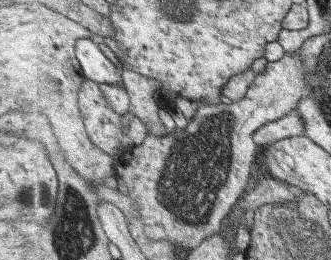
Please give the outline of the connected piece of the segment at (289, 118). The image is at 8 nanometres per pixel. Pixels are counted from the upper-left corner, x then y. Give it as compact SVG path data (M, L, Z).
M296 111L263 126L255 133L254 138L261 148L265 148L275 144L275 142L279 142L279 140L303 136L306 134L306 131L305 119Z

